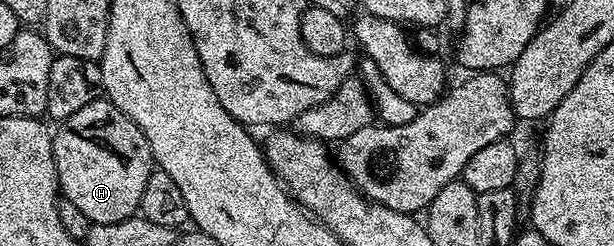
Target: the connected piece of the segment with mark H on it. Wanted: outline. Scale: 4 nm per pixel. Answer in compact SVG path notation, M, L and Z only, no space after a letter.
M102 96L68 116L57 128L52 137L61 197L72 200L92 224L112 224L135 217L144 184L148 184L148 176L156 168L144 132Z

